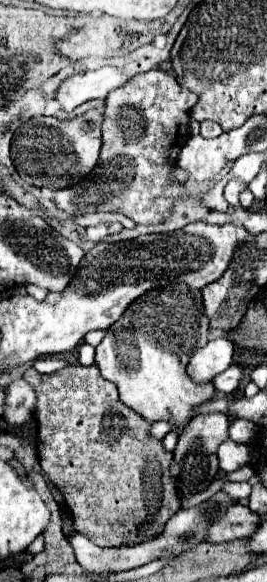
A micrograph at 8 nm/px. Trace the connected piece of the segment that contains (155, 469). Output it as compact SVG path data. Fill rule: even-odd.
M70 365L64 371L40 375L34 367L26 369L24 381L34 387L38 423L38 457L40 467L52 483L62 489L66 505L72 511L74 527L98 547L120 547L126 539L148 541L162 533L166 521L180 509L180 497L174 487L170 467L174 455L164 449L160 439L150 435L152 423L140 419L120 399L114 383L102 379L96 365Z

